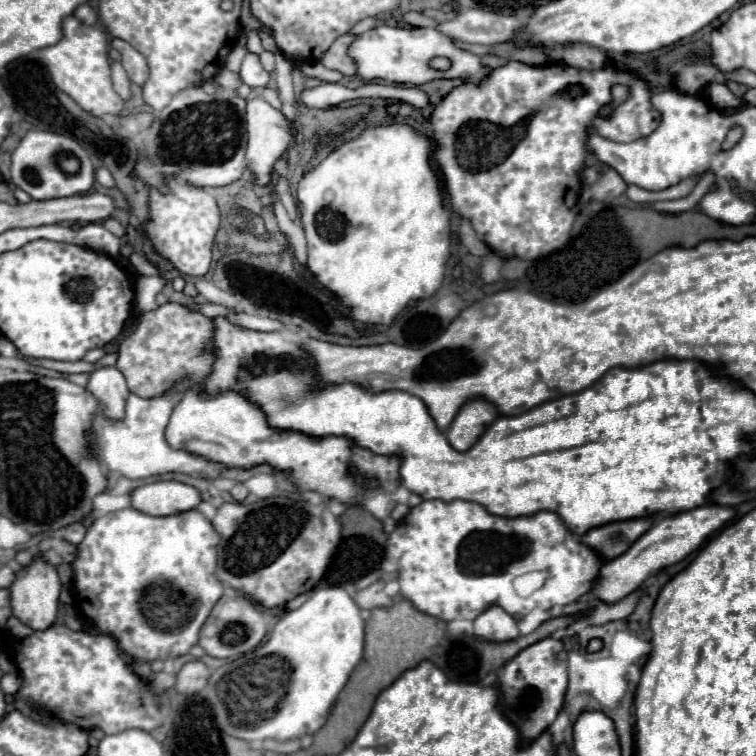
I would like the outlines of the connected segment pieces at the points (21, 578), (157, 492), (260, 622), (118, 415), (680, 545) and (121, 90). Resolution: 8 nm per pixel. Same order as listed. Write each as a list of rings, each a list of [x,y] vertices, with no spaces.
[[[34,558],[34,562],[28,568],[20,568],[16,572],[16,580],[10,586],[12,614],[32,630],[48,630],[50,626],[54,626],[56,616],[58,616],[60,588],[62,588],[62,584],[60,584],[58,572],[44,560]]]
[[[152,482],[146,486],[136,488],[132,494],[132,508],[150,514],[150,516],[172,516],[172,514],[182,514],[188,510],[196,510],[202,502],[200,492],[188,484],[182,482]]]
[[[220,598],[220,602],[212,608],[212,614],[208,616],[206,624],[200,630],[200,646],[208,656],[214,658],[230,658],[244,652],[254,650],[262,638],[266,636],[266,618],[262,610],[252,604],[248,598]]]
[[[114,366],[92,372],[86,384],[86,390],[94,394],[106,418],[112,418],[112,420],[124,418],[124,406],[126,406],[126,398],[130,392],[128,392],[122,372],[118,372]]]
[[[698,506],[694,510],[682,510],[682,512],[672,514],[672,516],[670,514],[662,516],[640,540],[636,540],[630,546],[628,552],[606,562],[606,566],[602,566],[602,578],[598,578],[598,582],[594,582],[594,586],[590,590],[592,596],[602,600],[604,604],[614,604],[614,602],[622,600],[624,596],[638,590],[640,584],[648,576],[664,570],[666,566],[672,566],[672,564],[684,560],[710,534],[720,530],[732,516],[734,516],[734,510],[724,508],[724,506]]]
[[[112,62],[112,84],[114,84],[114,90],[116,94],[122,98],[122,100],[130,100],[130,80],[126,76],[126,70],[122,68],[120,62]]]

